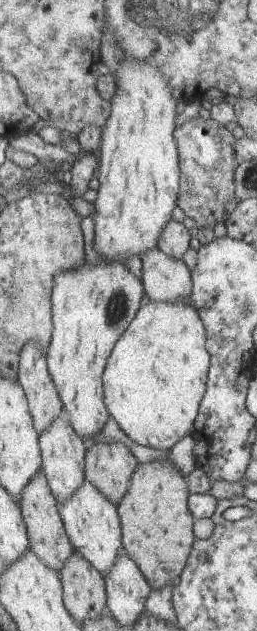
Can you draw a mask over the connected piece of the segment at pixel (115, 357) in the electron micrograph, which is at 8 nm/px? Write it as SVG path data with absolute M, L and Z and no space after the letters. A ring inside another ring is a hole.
M150 300L141 306L113 349L104 377L109 413L131 440L167 453L194 431L212 369L208 343L208 329L197 306L192 307L188 302L157 303Z

